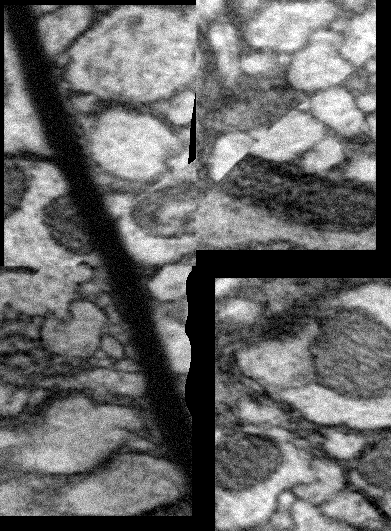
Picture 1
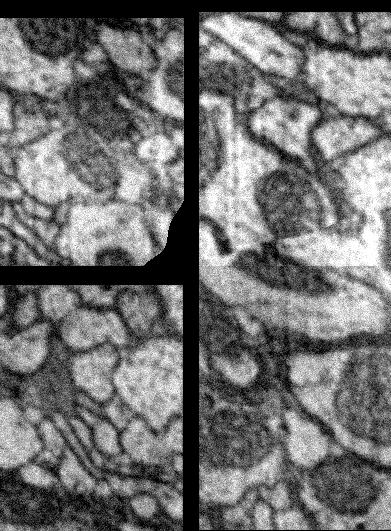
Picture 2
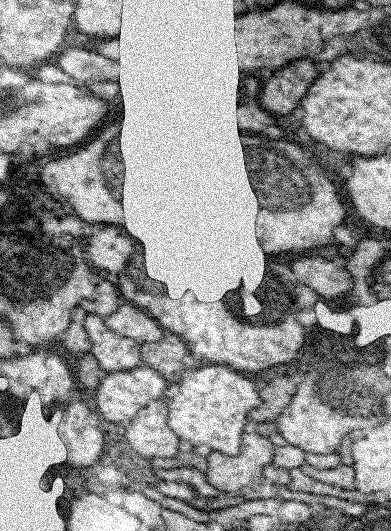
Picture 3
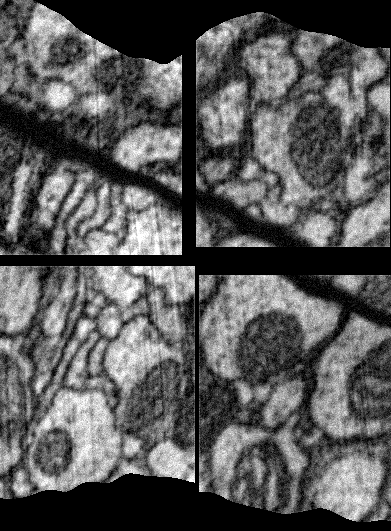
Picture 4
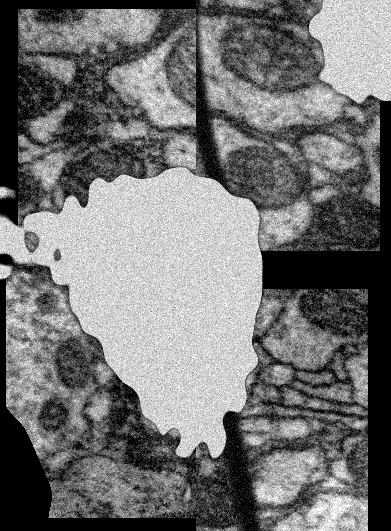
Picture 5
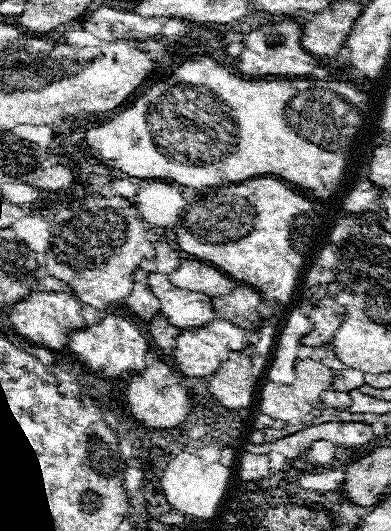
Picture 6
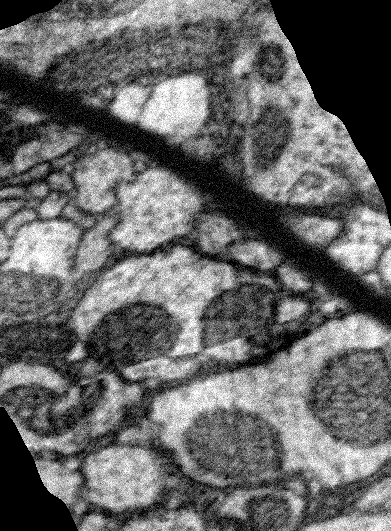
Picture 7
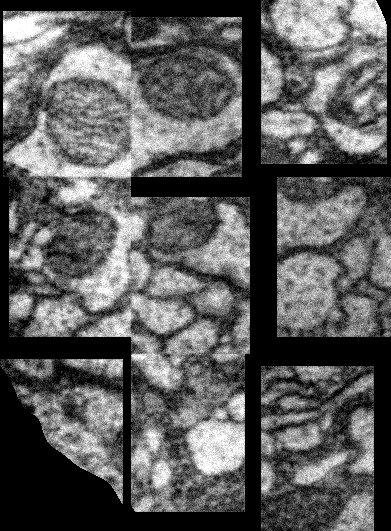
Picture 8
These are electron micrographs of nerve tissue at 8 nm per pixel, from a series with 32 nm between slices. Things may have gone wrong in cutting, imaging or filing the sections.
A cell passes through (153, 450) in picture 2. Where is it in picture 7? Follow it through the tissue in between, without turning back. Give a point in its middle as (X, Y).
(96, 178)

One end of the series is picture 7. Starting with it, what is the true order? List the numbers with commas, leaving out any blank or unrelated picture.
7, 1, 8, 4, 5, 3, 6, 2

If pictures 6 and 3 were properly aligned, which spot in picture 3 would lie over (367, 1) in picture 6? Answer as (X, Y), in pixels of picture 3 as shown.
(326, 67)

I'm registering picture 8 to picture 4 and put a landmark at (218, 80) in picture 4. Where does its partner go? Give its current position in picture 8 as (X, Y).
(87, 382)

